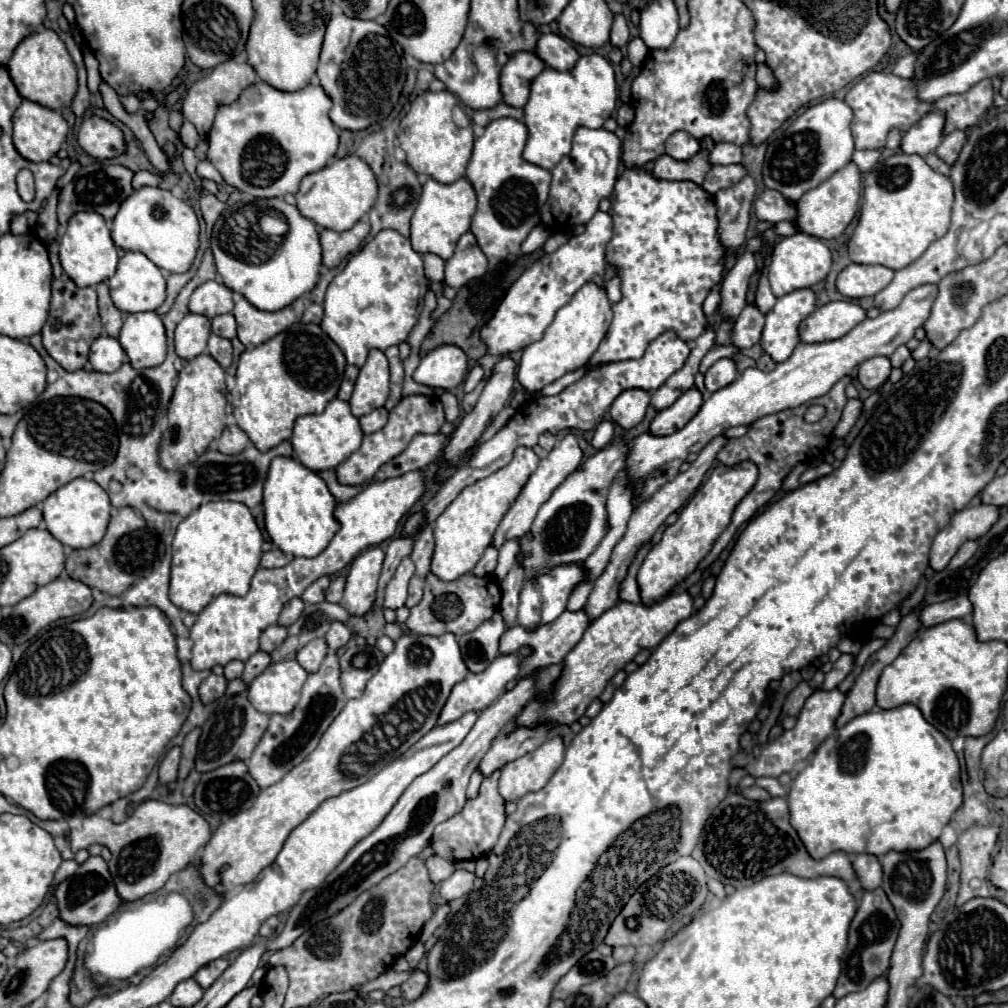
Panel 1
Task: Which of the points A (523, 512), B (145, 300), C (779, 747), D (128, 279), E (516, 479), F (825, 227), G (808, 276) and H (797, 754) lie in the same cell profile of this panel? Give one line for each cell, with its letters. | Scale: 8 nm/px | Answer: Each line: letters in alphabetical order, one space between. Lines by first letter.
A
B D
C H
E
F
G

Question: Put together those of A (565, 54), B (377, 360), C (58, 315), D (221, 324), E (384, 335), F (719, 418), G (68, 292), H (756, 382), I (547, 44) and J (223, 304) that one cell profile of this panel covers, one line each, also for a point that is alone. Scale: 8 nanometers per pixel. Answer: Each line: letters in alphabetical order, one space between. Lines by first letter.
A I
B
C G
D
E
F H
J

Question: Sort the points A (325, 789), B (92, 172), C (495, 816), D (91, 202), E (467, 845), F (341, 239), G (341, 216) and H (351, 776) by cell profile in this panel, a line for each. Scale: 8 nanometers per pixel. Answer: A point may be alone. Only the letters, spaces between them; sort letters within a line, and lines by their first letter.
A H
B D
C E
F
G

